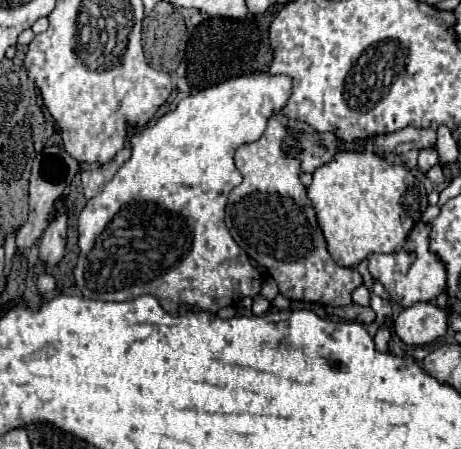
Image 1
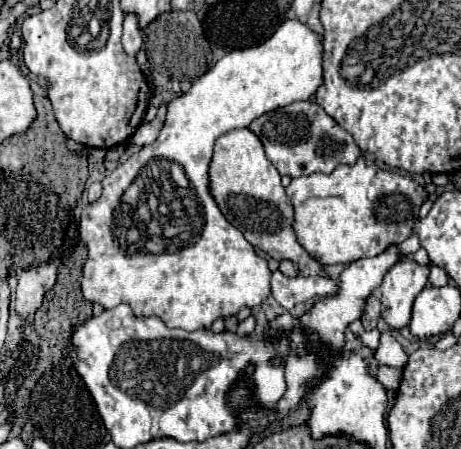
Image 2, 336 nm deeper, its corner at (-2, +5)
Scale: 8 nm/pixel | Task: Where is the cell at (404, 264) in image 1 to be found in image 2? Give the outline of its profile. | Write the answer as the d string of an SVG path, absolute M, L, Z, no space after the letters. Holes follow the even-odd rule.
M411 259L393 265L381 283L381 317L391 329L409 325L415 295L427 285L429 267L421 267Z

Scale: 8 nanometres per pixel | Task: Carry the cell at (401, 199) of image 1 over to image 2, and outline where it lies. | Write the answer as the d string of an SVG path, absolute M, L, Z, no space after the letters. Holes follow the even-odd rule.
M359 157L355 165L339 165L329 175L315 173L291 179L285 191L295 209L293 231L301 247L323 265L347 265L361 257L375 257L389 243L405 241L427 197L427 191L411 177L383 171L365 157Z

